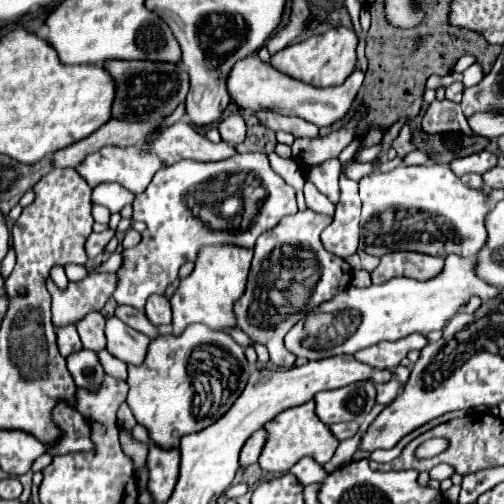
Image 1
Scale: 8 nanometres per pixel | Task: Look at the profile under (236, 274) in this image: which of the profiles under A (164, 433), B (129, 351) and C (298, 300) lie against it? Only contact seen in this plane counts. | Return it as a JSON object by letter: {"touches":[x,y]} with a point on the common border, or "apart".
{"A":{"touches":[193,324]},"B":"apart","C":{"touches":[244,289]}}

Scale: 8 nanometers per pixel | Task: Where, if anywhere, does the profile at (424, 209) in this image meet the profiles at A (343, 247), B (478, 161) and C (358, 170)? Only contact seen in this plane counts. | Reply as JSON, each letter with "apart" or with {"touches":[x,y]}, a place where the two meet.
{"A":{"touches":[359,215]},"B":{"touches":[454,172]},"C":{"touches":[366,175]}}

